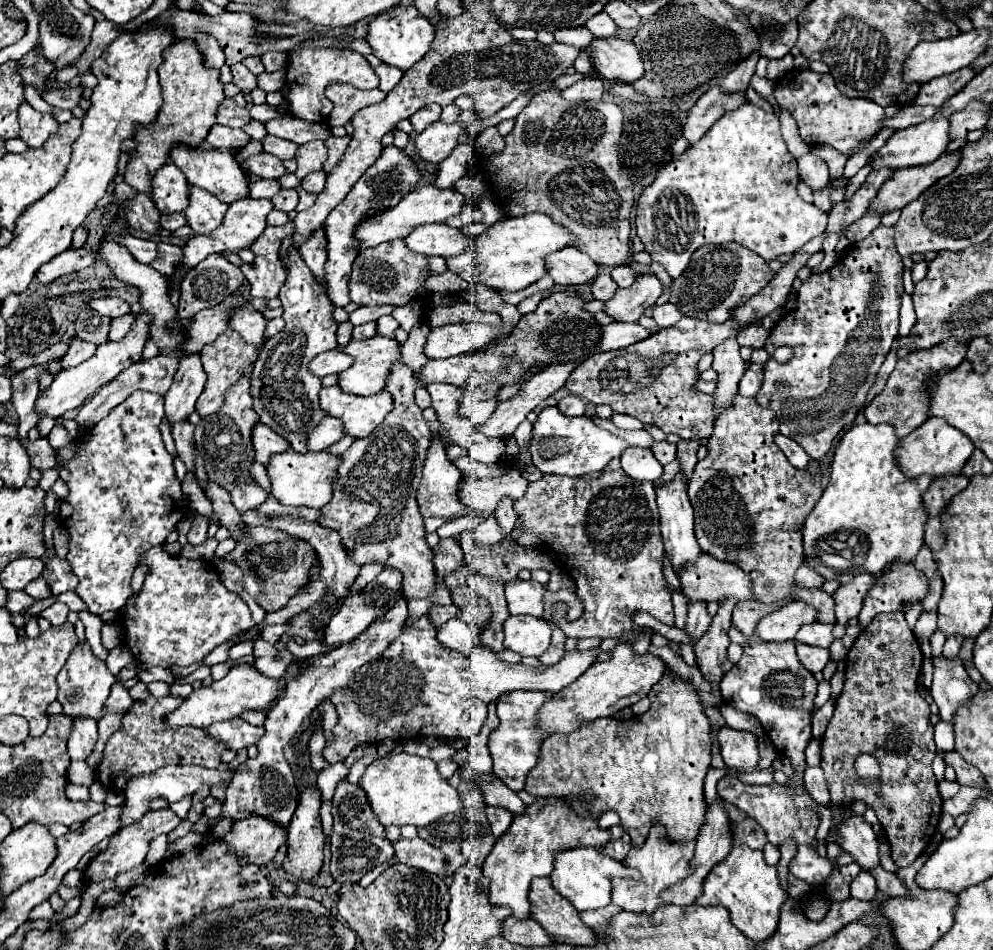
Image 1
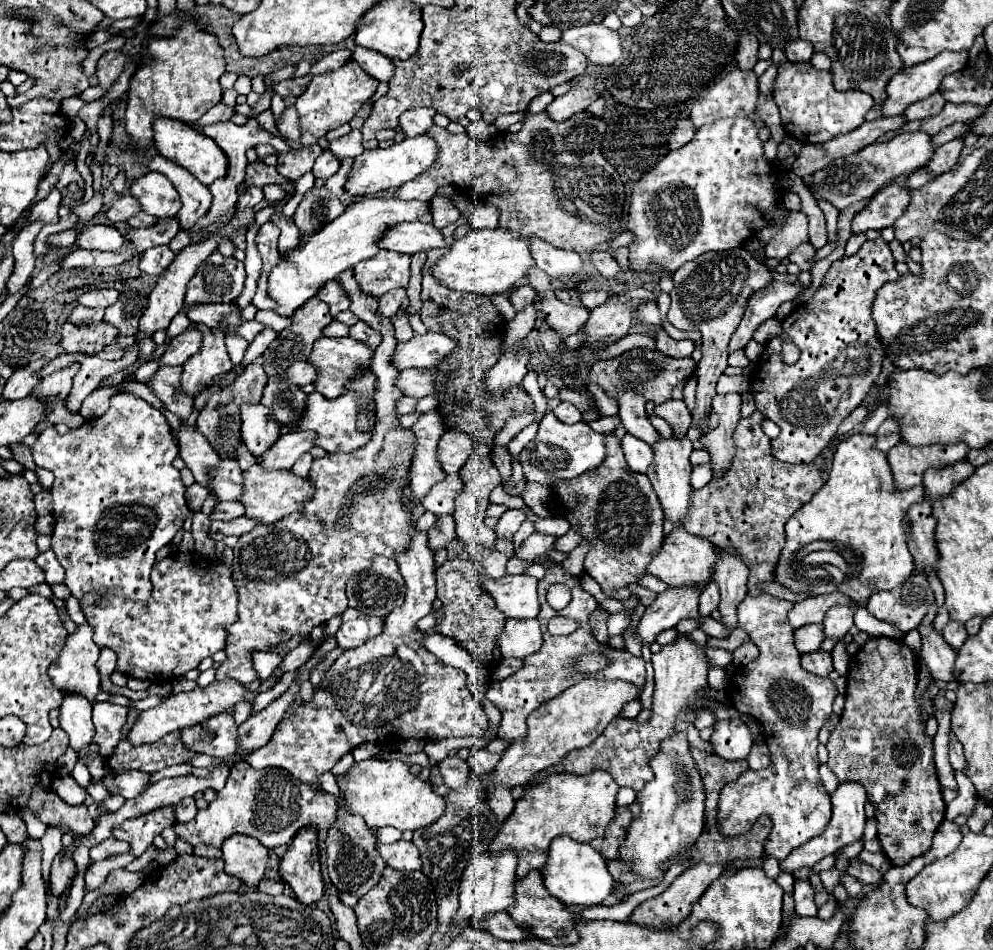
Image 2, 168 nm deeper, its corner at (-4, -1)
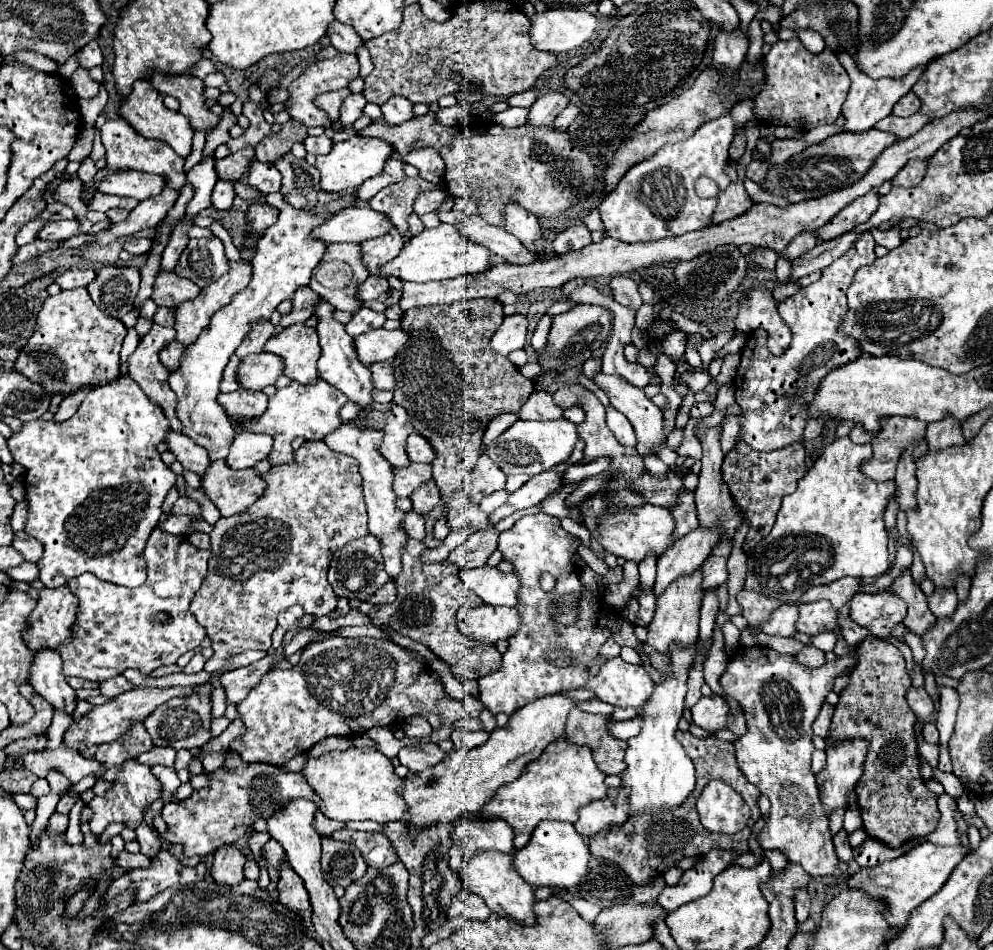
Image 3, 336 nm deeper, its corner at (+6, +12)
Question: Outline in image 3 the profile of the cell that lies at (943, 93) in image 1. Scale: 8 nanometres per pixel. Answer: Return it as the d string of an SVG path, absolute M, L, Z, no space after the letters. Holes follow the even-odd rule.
M907 92L895 106L893 106L893 116L911 116L915 112L919 112L921 108L921 100L913 94L913 92Z

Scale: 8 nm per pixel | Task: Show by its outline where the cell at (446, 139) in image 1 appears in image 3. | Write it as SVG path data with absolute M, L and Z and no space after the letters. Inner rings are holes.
M351 136L345 142L335 142L327 156L319 156L315 160L315 168L321 174L321 190L325 190L325 192L357 190L367 178L373 178L383 172L383 166L389 160L391 152L393 152L393 148L379 138Z

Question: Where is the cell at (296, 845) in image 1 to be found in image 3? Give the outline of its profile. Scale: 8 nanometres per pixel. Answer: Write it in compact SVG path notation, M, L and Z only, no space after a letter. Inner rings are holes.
M285 862L285 866L281 866L277 892L279 892L279 902L283 906L287 906L291 912L301 914L301 912L309 910L309 894L303 888L301 878L289 868L287 862Z

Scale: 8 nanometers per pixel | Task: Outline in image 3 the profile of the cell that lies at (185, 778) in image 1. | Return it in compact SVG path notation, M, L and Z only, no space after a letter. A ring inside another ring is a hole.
M65 746L29 752L23 756L23 766L31 770L37 778L45 778L51 770L59 770L73 784L77 784L83 776L89 776L89 774L93 774L99 780L101 774L105 772L105 768L95 758L87 760L79 752L69 750Z

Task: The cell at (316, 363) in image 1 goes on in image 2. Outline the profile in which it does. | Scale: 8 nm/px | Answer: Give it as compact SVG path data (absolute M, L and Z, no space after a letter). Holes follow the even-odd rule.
M301 361L301 363L293 363L287 371L287 377L291 383L297 383L297 385L309 385L317 379L317 369L307 363L307 361Z

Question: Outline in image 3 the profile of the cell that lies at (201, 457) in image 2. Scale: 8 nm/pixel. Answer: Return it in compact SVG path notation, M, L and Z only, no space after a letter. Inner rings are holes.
M153 324L151 330L141 338L137 350L129 356L129 360L127 360L127 364L129 364L127 376L129 376L131 380L135 380L135 382L143 388L143 392L145 392L155 404L159 404L159 406L163 408L165 416L167 416L169 422L171 422L171 428L173 428L175 432L181 432L181 422L175 418L175 400L177 400L177 396L175 396L175 392L173 392L173 390L169 388L169 384L167 384L169 370L167 370L165 366L161 366L161 362L159 362L159 350L161 350L163 346L167 346L169 342L173 342L173 340L175 340L175 328L167 328L167 326Z

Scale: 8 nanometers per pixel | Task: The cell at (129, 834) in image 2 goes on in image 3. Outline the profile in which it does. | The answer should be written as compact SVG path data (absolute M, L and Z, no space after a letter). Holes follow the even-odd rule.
M135 758L127 760L123 764L123 768L119 770L119 774L115 776L113 786L103 796L95 796L89 802L89 806L93 810L93 818L89 822L91 832L95 836L99 836L113 822L125 822L129 828L137 828L139 822L141 822L143 808L147 808L151 802L155 802L157 798L161 798L161 792L163 792L161 782L151 774L151 768L149 766L137 762Z

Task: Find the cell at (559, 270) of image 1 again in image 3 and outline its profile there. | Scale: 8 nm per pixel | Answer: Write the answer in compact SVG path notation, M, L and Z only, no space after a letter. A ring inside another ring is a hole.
M507 204L501 214L505 220L505 230L517 236L523 242L523 246L533 252L535 250L533 242L541 236L539 220L529 210L523 210L523 206L519 204Z

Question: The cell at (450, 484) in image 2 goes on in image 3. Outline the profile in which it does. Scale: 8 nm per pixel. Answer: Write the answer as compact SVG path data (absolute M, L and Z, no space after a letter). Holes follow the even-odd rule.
M411 464L407 468L393 468L393 470L395 470L393 490L395 496L399 498L411 496L417 486L431 480L431 464Z

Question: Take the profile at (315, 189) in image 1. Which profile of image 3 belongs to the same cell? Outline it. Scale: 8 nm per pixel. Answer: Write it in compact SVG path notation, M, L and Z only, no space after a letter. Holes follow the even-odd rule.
M321 134L321 136L309 136L305 140L305 148L307 152L315 154L315 156L321 156L321 154L327 154L333 146L333 140L327 136L327 134Z

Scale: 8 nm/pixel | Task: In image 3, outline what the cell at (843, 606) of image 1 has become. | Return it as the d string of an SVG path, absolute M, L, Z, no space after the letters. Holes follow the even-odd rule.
M827 600L797 604L797 610L799 610L797 632L815 636L821 632L833 632L837 628L837 610Z

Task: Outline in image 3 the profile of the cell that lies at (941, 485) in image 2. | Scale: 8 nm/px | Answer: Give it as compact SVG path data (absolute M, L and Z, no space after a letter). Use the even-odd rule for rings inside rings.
M943 418L939 422L927 424L929 450L943 450L947 446L963 446L965 438L961 426L955 426L955 418Z

